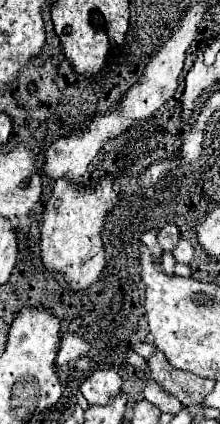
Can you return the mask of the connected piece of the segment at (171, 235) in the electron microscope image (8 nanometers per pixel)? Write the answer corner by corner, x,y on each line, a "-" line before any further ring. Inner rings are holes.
172,224
164,226
164,228
158,232
158,244
160,244
160,248
162,248
164,252
174,252
178,240
180,240
180,232
178,232
178,228
172,226

